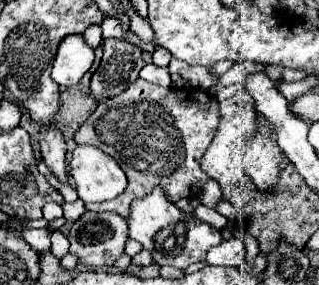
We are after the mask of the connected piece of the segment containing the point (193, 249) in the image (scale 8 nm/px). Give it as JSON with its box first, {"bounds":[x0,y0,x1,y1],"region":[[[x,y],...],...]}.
{"bounds":[129,190,223,268],"region":[[[153,190],[149,196],[135,200],[131,206],[131,220],[129,220],[129,238],[143,244],[153,254],[153,260],[159,266],[175,266],[187,268],[193,262],[203,262],[209,248],[223,242],[221,232],[207,222],[197,220],[193,214],[179,210],[173,202],[165,198],[161,190]]]}

